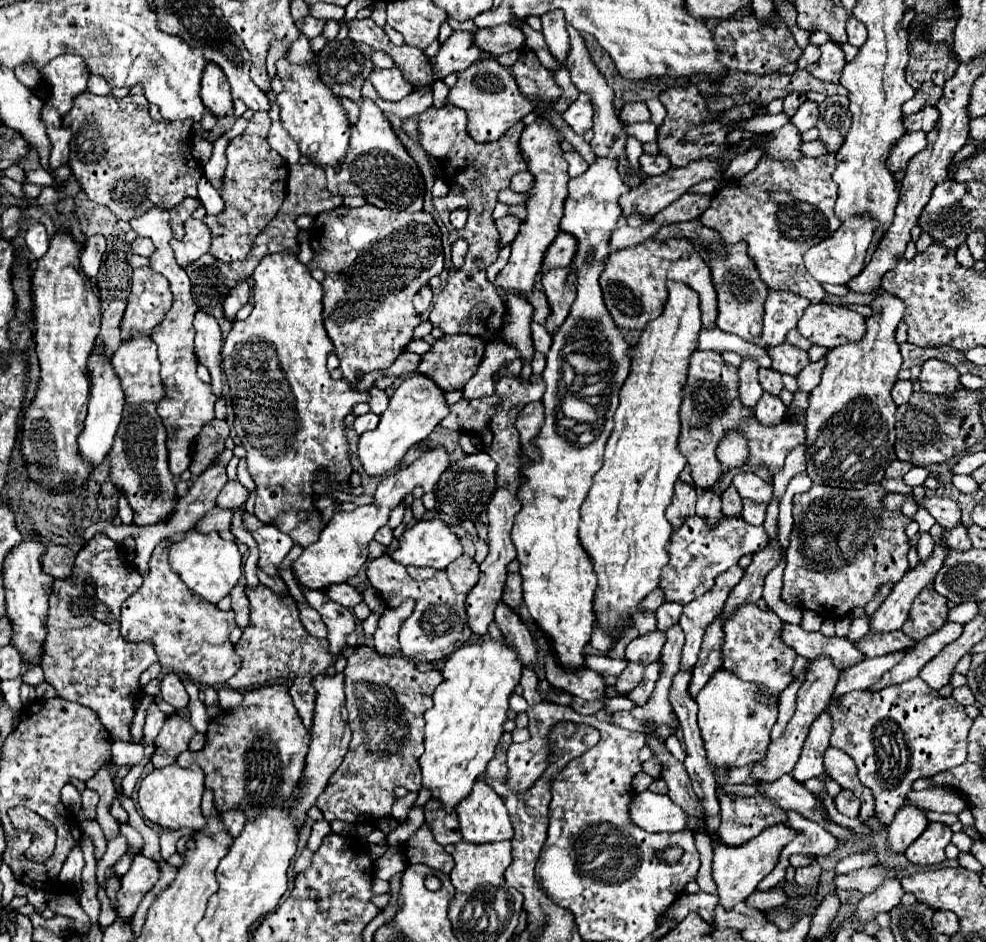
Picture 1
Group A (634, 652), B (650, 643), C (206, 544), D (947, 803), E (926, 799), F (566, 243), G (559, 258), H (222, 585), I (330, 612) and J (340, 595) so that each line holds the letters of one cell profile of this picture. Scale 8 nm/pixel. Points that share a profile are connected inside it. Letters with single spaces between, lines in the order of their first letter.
A B
C H
D E
F G
I
J

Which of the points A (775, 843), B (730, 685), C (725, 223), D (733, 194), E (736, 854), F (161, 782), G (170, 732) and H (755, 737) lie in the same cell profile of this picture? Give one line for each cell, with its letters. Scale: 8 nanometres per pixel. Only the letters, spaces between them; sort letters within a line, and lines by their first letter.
A E
B H
C D
F
G

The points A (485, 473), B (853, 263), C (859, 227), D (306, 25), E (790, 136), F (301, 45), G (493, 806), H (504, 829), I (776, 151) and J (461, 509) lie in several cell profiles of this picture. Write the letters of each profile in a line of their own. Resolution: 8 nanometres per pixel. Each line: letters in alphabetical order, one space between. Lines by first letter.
A J
B C
D
E I
F
G H

